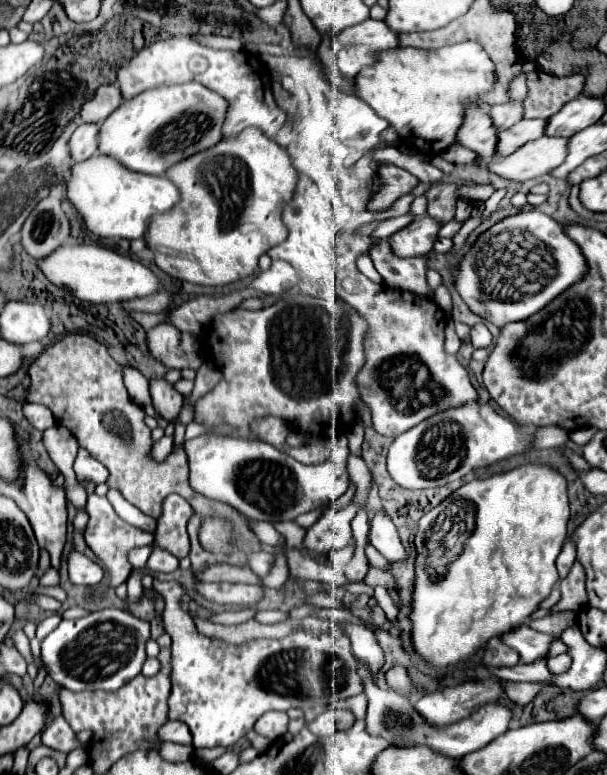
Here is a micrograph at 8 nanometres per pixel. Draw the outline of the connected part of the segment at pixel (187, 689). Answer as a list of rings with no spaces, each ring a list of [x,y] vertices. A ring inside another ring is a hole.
[[[154,582],[156,592],[166,600],[164,628],[172,636],[172,694],[168,700],[170,720],[188,724],[192,732],[192,748],[232,746],[254,722],[270,710],[312,708],[310,686],[302,666],[306,664],[306,644],[314,638],[308,632],[292,632],[278,640],[258,638],[244,644],[230,644],[220,638],[210,638],[194,628],[194,620],[182,614],[178,600],[184,594],[180,582]]]

